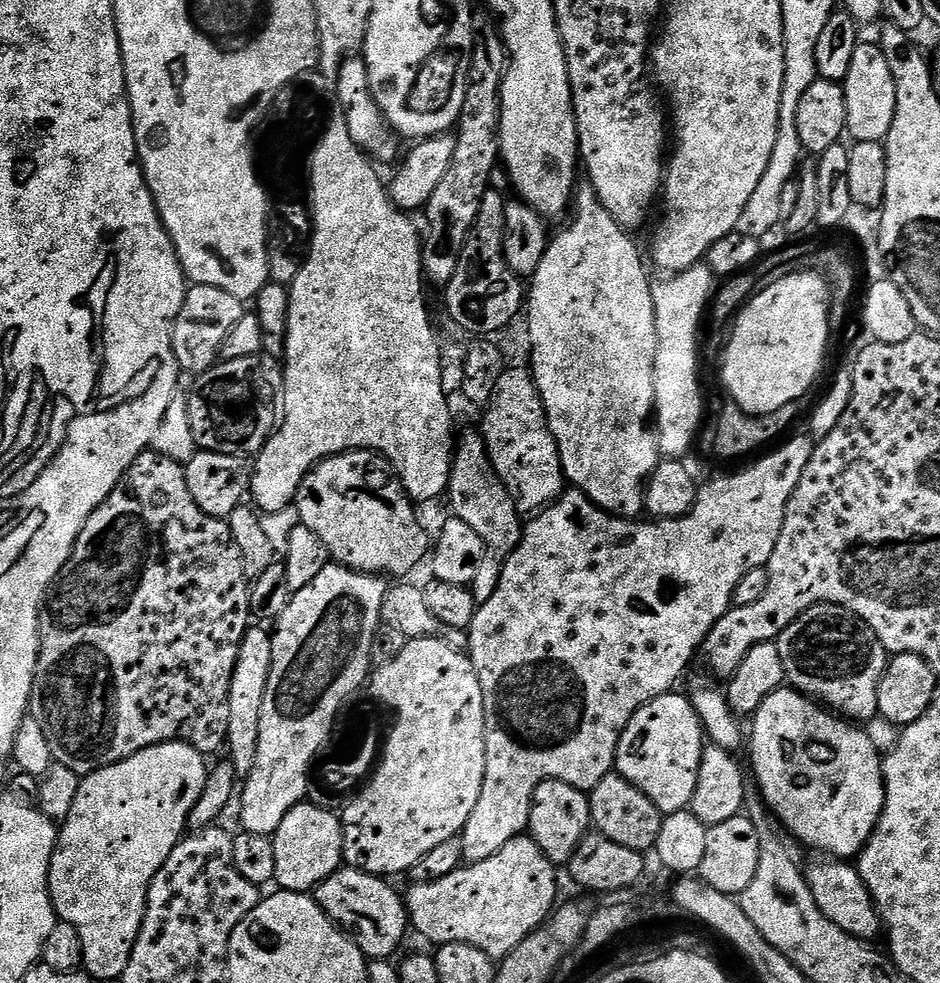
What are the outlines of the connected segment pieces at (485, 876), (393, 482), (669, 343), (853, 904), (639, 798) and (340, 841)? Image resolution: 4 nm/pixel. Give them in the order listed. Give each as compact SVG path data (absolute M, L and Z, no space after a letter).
M531 835L515 836L506 842L506 846L502 846L502 850L482 862L461 866L454 874L446 874L446 878L413 883L413 888L406 892L411 927L417 928L426 939L433 940L433 945L462 942L478 946L492 961L499 962L541 927L557 907L556 872L557 865L550 863Z
M353 450L351 452L342 452L339 456L327 456L320 463L315 464L306 474L306 478L302 482L294 501L294 509L296 508L297 514L300 515L298 517L299 523L305 524L310 530L314 530L314 534L318 534L318 538L322 538L322 542L326 542L331 559L335 563L343 564L345 568L355 568L361 572L387 574L389 577L391 577L390 575L396 576L392 578L400 578L403 577L400 576L403 572L414 571L423 560L425 563L430 552L430 536L428 540L428 532L420 525L420 520L416 517L416 512L412 507L414 507L414 504L408 493L404 491L404 483L400 481L399 476L396 475L386 457L375 450Z
M701 267L687 268L664 278L652 289L656 307L656 329L658 330L658 350L656 351L656 407L654 420L658 425L658 439L663 455L668 458L684 458L692 448L692 439L700 428L704 416L704 392L700 389L700 364L696 361L696 335L700 332L700 319L705 319L706 309L714 295L713 285L708 285L702 276Z
M820 858L812 860L803 869L804 878L808 882L808 889L814 894L814 902L826 918L830 918L842 930L865 942L875 941L875 936L882 932L882 917L875 901L872 900L870 890L864 885L859 867L852 868L844 858Z
M609 774L602 778L602 782L590 790L588 805L592 807L592 824L601 836L641 854L647 853L647 848L648 851L655 849L664 816L658 806L654 806L654 802L650 802L650 798L646 798L646 794L642 794L642 790L633 786L625 776Z
M311 802L293 806L282 818L282 826L272 836L274 846L275 883L285 892L306 892L323 884L327 876L333 876L344 858L344 826L341 817L333 809L319 808Z

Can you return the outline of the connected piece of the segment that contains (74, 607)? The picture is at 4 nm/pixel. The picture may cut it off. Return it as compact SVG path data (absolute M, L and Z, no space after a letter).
M155 450L143 452L143 454L128 467L126 474L122 474L118 486L114 486L112 493L96 507L94 514L90 514L90 518L86 518L86 526L82 526L82 530L74 542L74 550L70 554L66 566L60 572L58 583L55 585L54 591L45 599L42 605L42 611L40 613L40 653L38 654L34 682L32 683L30 715L42 725L42 730L46 734L46 742L50 742L53 761L57 764L65 764L66 767L72 768L76 773L87 774L89 772L95 772L97 768L104 768L107 764L117 764L120 760L130 758L134 754L138 754L142 751L143 748L149 748L155 744L167 744L169 740L178 740L194 744L201 750L216 748L219 744L221 747L221 745L227 741L228 731L230 730L230 682L234 678L234 666L238 662L238 650L242 646L242 638L246 635L250 627L248 616L251 617L252 615L250 580L244 571L244 559L238 550L238 542L234 542L234 538L232 537L232 527L228 525L227 520L219 520L210 514L206 514L200 509L198 502L194 502L194 498L190 494L190 486L186 486L186 474L184 473L184 464L181 463L181 461L166 458L161 452Z

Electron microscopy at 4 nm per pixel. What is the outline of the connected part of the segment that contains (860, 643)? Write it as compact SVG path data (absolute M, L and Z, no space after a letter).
M811 611L803 612L794 623L786 626L786 630L778 637L787 683L805 694L815 694L829 709L835 710L849 721L873 720L878 715L878 686L890 659L888 649L882 646L875 630L855 614L832 616L825 624L816 624L813 628L812 615Z

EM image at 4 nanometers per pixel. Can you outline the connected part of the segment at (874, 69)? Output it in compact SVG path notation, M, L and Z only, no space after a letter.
M861 42L856 45L850 70L842 82L846 94L847 135L855 142L883 142L890 134L894 122L896 99L894 98L894 74L886 62L886 54L879 43Z

